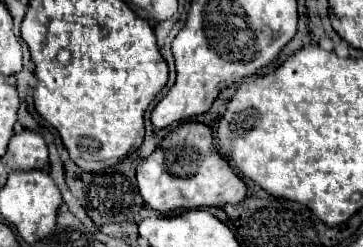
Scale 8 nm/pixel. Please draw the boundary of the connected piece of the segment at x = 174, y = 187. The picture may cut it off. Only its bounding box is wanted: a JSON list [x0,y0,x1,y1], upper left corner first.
[136,122,246,214]

